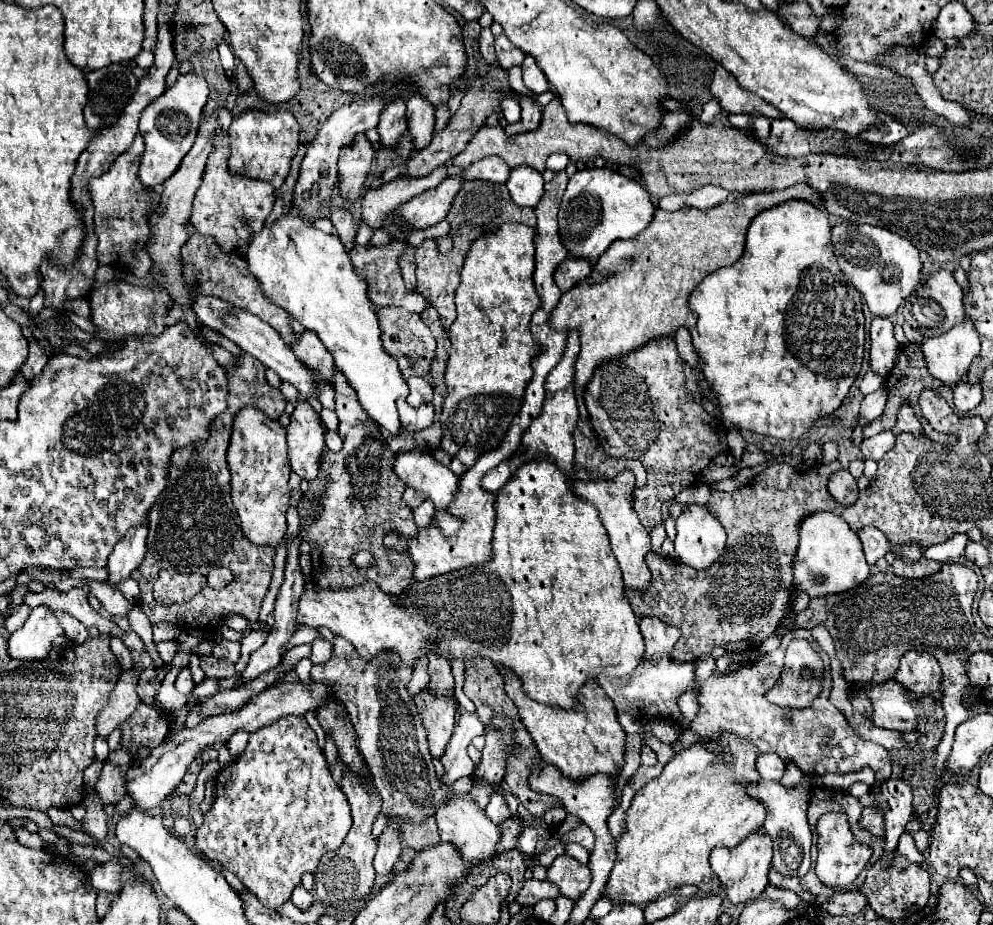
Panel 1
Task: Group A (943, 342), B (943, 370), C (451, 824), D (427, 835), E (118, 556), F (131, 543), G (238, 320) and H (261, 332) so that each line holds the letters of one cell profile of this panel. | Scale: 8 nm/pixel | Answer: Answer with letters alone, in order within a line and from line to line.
A B
C
D
E F
G H

